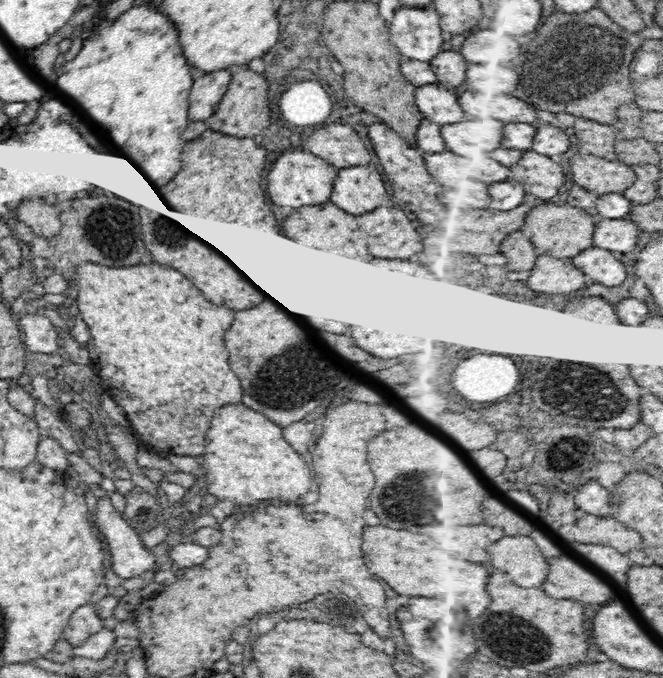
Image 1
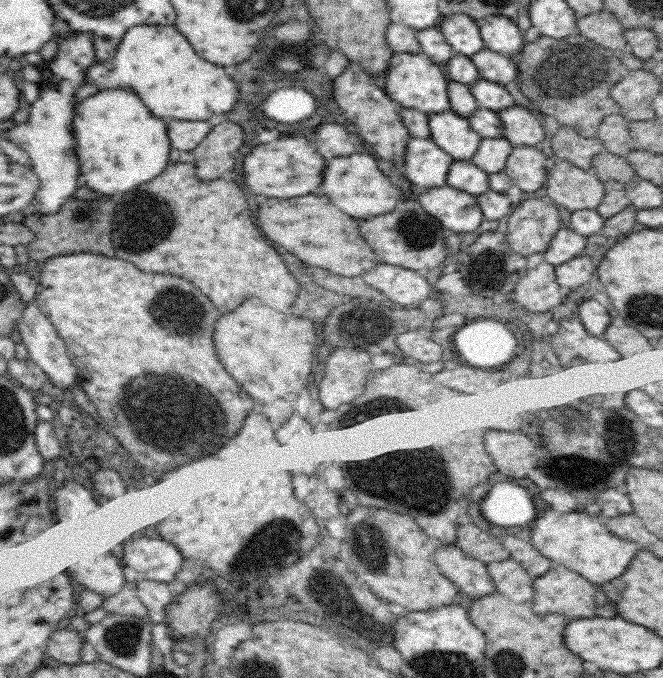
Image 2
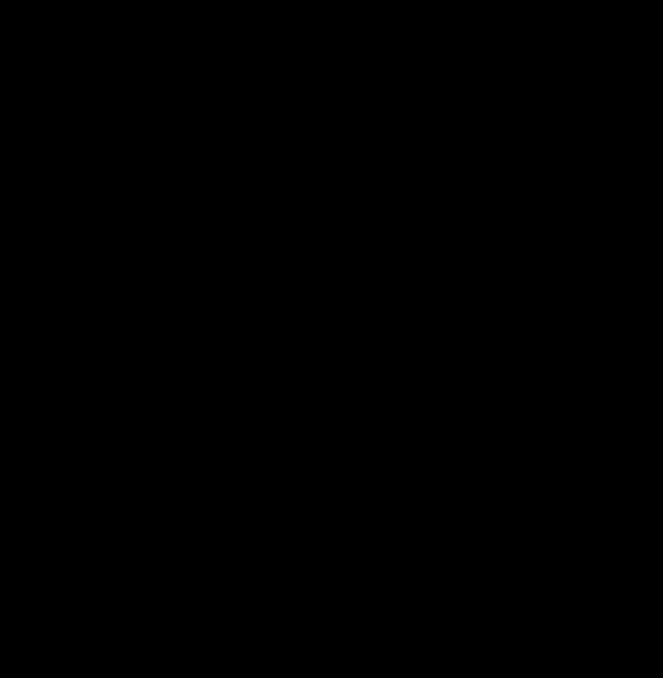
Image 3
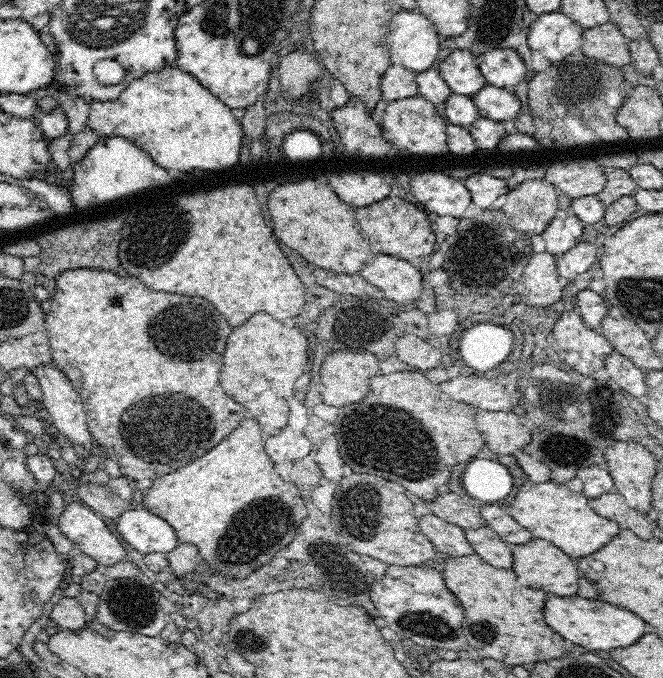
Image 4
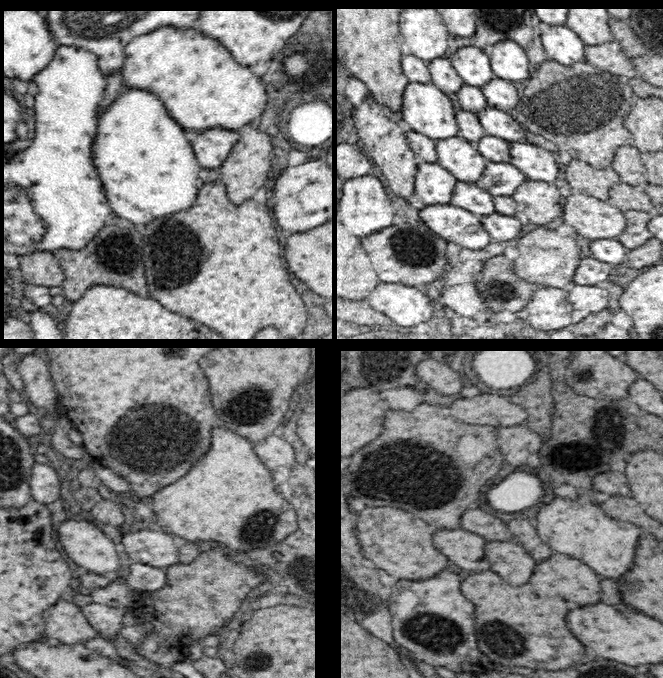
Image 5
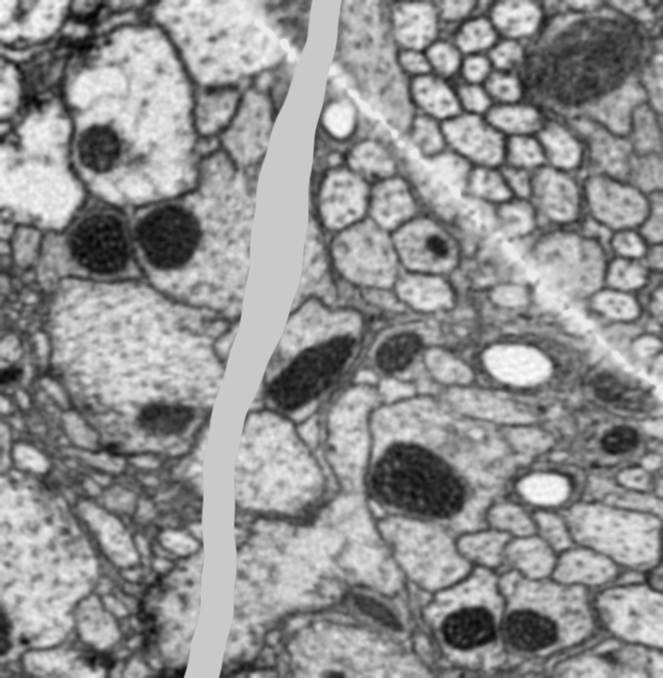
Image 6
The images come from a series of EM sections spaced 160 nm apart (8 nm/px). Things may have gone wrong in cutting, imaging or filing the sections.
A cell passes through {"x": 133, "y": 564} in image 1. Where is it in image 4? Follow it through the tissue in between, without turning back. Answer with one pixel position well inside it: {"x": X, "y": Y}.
{"x": 85, "y": 528}

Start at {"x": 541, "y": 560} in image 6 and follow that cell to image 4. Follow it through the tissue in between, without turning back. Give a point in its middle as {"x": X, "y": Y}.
{"x": 487, "y": 543}

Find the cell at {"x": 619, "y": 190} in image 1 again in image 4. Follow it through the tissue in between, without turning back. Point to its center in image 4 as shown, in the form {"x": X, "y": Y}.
{"x": 576, "y": 173}

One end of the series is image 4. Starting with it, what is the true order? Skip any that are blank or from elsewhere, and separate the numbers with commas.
4, 2, 5, 6, 1

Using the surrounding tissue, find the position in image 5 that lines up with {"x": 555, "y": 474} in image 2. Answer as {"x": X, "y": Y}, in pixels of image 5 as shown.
{"x": 553, "y": 462}

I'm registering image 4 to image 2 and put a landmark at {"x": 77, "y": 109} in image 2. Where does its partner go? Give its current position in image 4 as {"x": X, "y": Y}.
{"x": 89, "y": 149}

